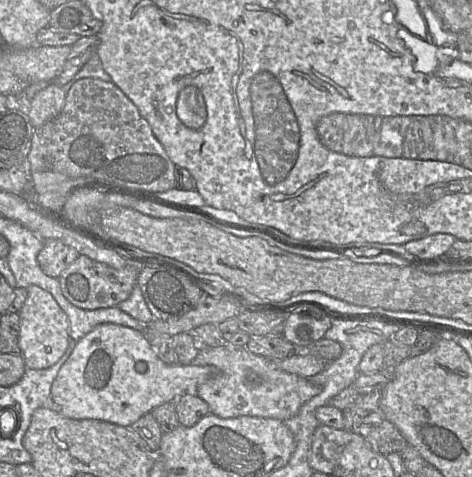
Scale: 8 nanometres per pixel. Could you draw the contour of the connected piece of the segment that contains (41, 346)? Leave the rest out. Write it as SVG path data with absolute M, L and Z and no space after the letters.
M37 285L27 289L28 297L19 311L19 348L27 369L42 370L55 365L69 344L69 318L51 293Z

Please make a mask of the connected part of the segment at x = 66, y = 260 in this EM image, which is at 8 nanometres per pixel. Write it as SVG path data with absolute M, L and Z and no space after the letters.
M58 240L44 241L44 247L37 255L38 264L46 275L58 279L80 254L74 248Z

